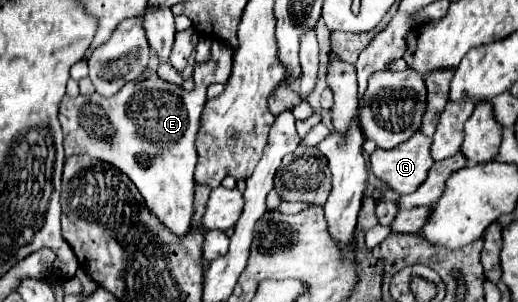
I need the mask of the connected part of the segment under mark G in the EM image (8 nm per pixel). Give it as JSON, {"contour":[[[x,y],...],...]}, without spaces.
{"contour":[[[416,133],[408,143],[400,143],[400,147],[390,150],[376,148],[370,155],[370,169],[384,181],[384,185],[392,187],[400,195],[412,193],[420,183],[424,183],[434,165],[430,147],[432,137]]]}

